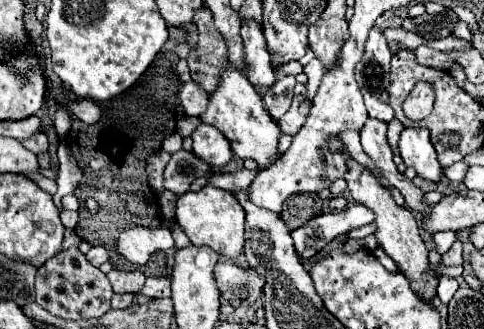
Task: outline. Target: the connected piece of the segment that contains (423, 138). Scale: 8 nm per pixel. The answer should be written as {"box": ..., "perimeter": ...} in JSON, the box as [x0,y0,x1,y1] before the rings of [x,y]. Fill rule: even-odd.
{"box":[399,128,441,182],"perimeter":[[[403,128],[399,138],[399,152],[407,166],[413,166],[425,180],[437,182],[441,178],[441,166],[437,162],[435,148],[427,130],[423,128]]]}

